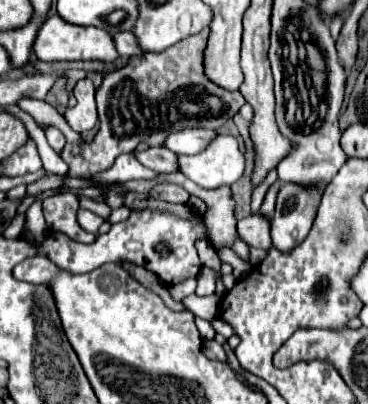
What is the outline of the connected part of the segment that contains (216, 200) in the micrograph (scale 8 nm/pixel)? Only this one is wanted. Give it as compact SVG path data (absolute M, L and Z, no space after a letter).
M170 174L166 182L180 184L188 190L188 194L196 194L200 200L206 202L204 222L208 226L208 242L218 252L222 248L232 248L238 240L236 234L236 218L234 218L234 198L230 186L220 186L214 190L204 190L194 182L188 182L182 174Z

